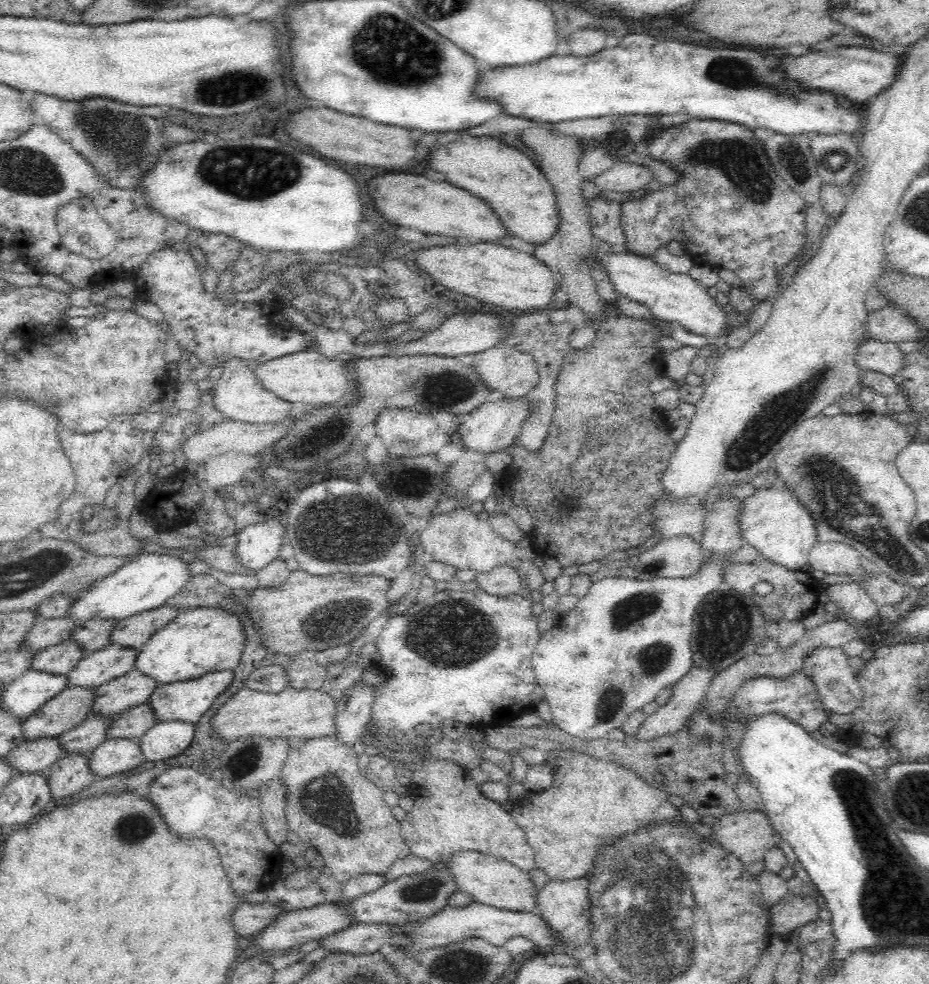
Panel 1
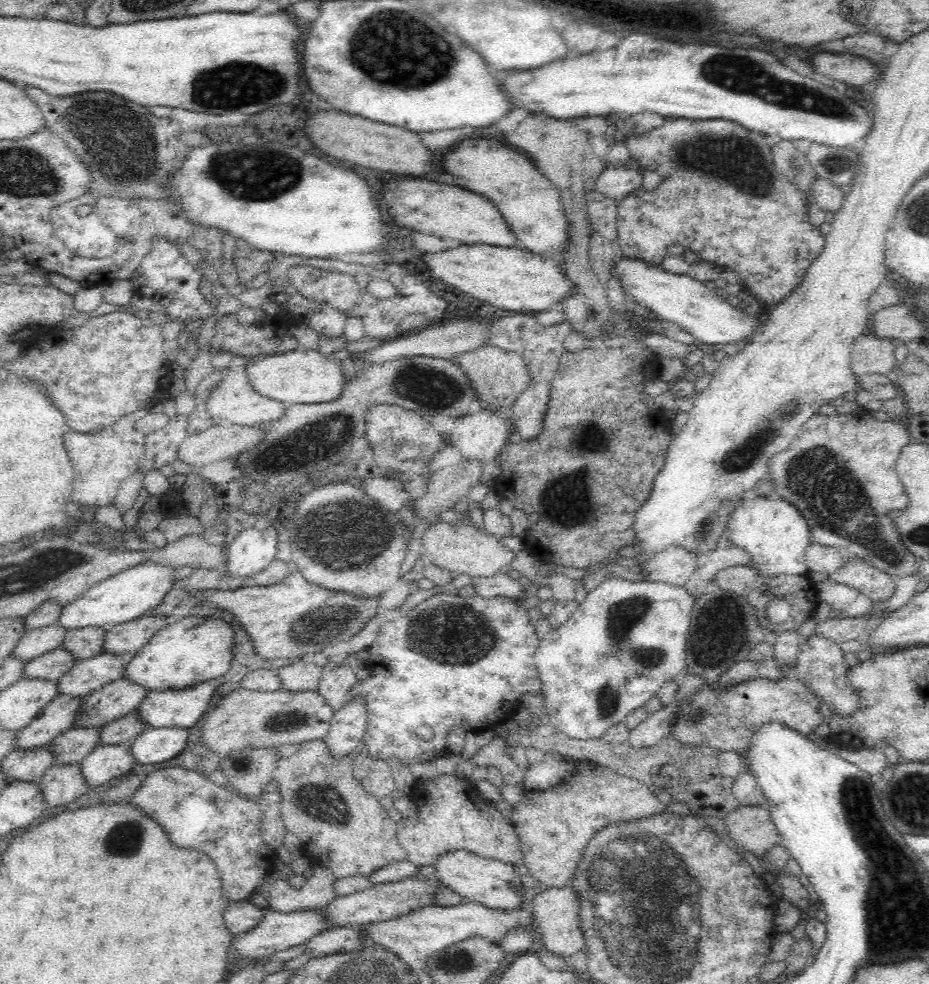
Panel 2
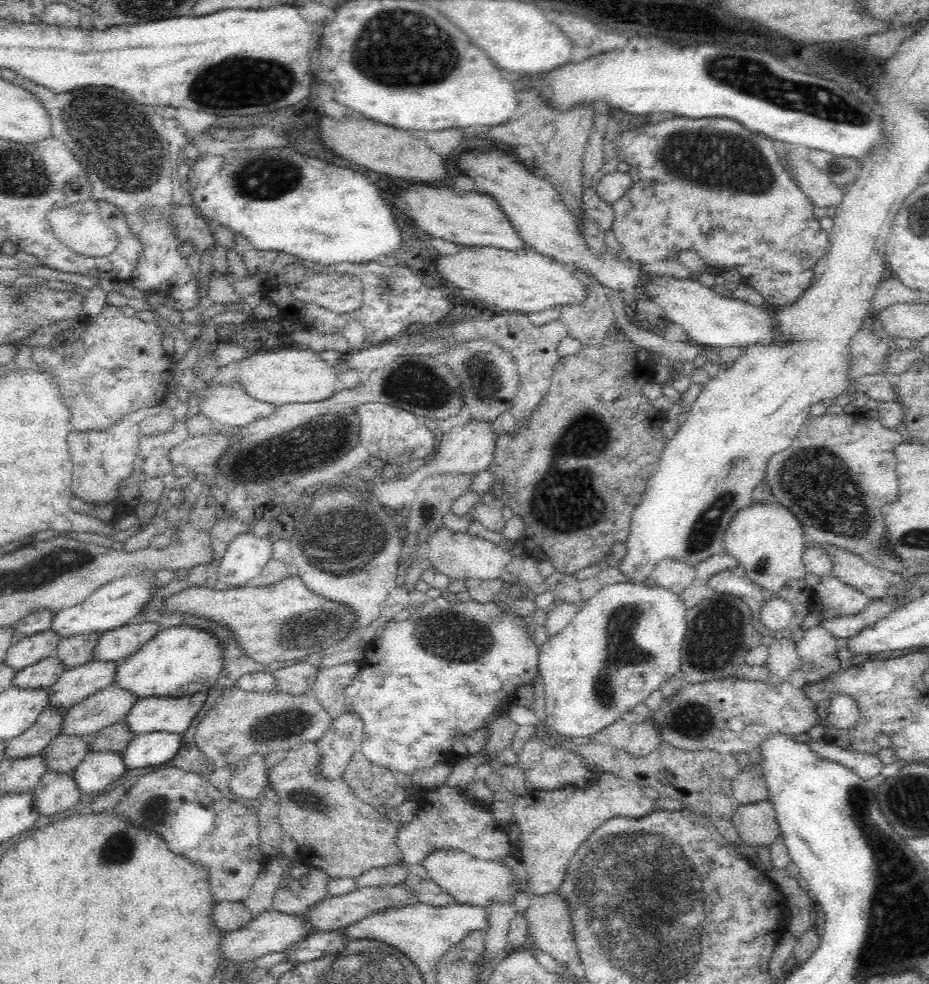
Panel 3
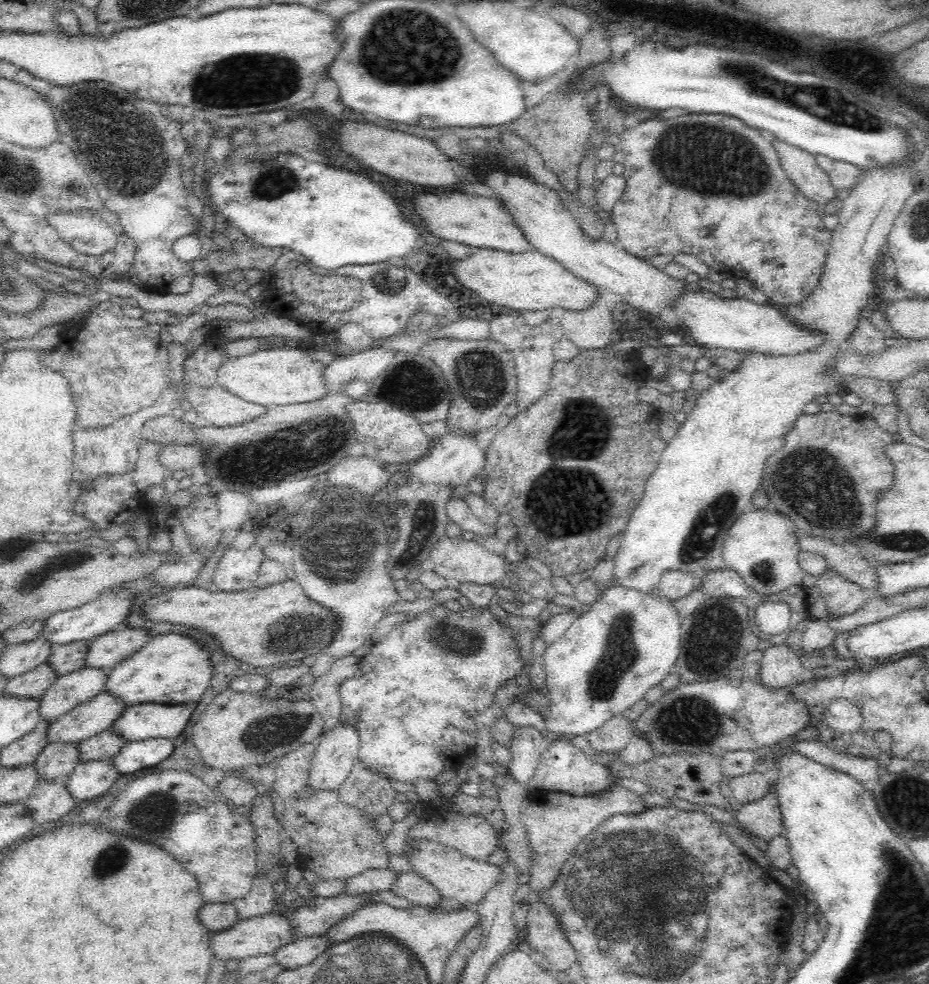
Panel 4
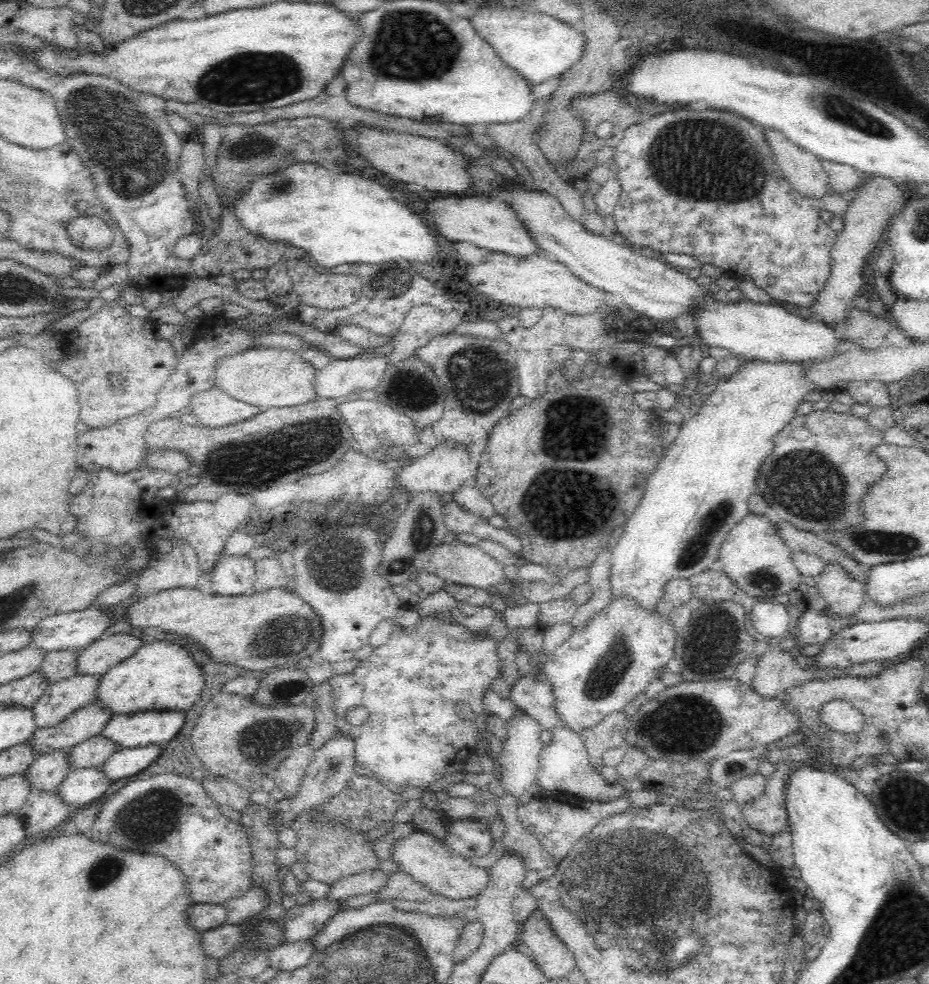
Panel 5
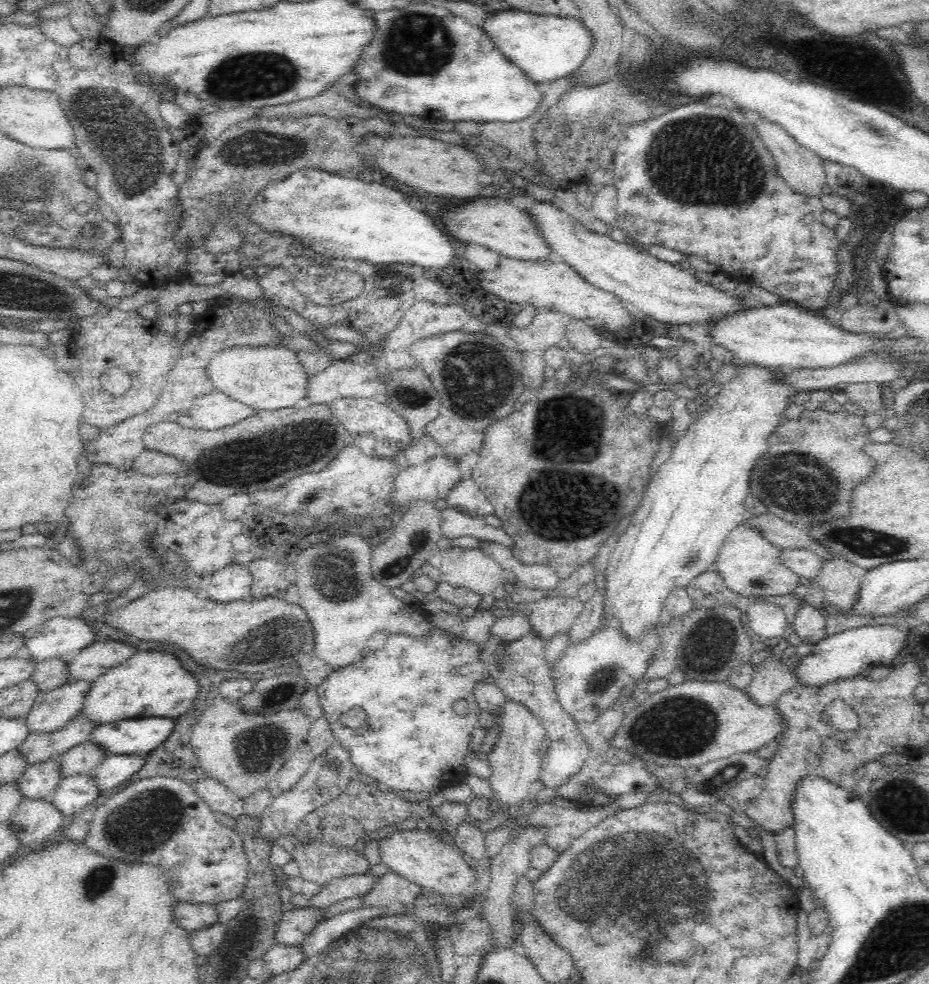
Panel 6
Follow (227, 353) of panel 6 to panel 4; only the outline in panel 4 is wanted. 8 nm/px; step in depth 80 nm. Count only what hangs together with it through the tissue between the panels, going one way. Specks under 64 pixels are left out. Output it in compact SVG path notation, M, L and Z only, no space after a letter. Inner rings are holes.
M305 346L274 347L226 359L218 368L217 383L248 402L271 408L280 404L300 404L322 398L326 395L322 370L324 366L306 353Z

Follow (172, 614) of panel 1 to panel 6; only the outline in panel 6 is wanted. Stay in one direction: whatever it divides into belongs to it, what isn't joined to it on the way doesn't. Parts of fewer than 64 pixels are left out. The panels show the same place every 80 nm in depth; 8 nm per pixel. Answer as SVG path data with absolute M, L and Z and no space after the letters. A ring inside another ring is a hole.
M116 640L100 643L96 642L73 655L68 660L68 683L74 681L86 681L92 683L105 670L122 664L128 660L137 650L129 643Z

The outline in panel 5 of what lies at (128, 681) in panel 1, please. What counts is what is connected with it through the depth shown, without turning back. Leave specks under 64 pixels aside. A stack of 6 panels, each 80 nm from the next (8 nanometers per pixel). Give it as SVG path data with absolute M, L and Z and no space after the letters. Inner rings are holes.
M88 703L56 726L36 729L26 743L35 756L52 751L67 751L75 744L98 735L110 718L110 711L106 711L98 703Z

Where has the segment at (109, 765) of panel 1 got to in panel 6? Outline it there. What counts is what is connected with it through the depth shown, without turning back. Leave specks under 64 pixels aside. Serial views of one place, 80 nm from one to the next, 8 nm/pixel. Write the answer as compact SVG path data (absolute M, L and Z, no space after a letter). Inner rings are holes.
M89 774L70 776L70 778L63 778L58 783L51 802L62 813L62 817L68 820L76 812L88 810L88 805L94 802L97 796L98 789Z

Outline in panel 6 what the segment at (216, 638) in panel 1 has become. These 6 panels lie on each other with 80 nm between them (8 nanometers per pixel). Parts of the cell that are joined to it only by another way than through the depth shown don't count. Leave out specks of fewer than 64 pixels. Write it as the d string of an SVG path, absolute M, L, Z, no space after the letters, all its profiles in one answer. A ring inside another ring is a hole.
M170 649L137 651L118 666L105 670L84 696L79 715L94 726L134 717L168 717L184 714L198 696L198 681L188 673Z

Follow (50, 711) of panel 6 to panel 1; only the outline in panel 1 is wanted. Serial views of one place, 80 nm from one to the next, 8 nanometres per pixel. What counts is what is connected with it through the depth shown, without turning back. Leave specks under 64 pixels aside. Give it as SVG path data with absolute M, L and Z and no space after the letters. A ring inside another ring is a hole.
M108 645L96 652L84 654L66 674L66 687L94 689L133 669L138 650Z

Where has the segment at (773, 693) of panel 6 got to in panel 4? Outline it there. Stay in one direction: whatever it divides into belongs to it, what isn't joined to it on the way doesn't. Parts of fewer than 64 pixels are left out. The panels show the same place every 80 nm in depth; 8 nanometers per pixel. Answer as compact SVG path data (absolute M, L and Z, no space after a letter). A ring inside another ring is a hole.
M784 643L763 651L756 682L768 689L792 688L802 682L800 657Z

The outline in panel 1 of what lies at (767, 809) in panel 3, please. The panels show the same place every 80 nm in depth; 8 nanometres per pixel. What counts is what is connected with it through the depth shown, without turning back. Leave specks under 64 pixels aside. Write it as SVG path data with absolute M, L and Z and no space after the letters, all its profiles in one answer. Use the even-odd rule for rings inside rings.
M743 808L722 815L718 822L714 824L713 840L719 842L726 850L737 856L742 864L757 877L760 872L767 870L764 855L766 851L777 845L776 832L771 825L770 819L765 812L759 810L744 810Z

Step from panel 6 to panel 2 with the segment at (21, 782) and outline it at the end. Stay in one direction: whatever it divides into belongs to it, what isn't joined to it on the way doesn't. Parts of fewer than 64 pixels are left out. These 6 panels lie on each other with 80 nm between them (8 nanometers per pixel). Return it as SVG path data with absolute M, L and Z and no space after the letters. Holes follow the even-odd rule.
M72 727L51 740L54 764L80 764L98 745L100 727Z

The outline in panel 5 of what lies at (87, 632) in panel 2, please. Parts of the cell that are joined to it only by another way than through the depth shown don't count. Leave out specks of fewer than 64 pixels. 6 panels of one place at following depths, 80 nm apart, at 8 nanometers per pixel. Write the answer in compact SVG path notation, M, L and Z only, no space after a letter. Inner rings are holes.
M79 650L50 651L44 655L38 671L44 675L48 685L76 675L76 660Z

